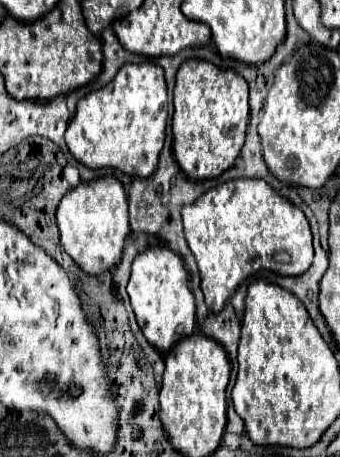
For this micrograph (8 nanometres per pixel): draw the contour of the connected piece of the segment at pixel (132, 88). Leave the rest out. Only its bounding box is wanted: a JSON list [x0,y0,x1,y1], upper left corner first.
[66,63,166,177]

